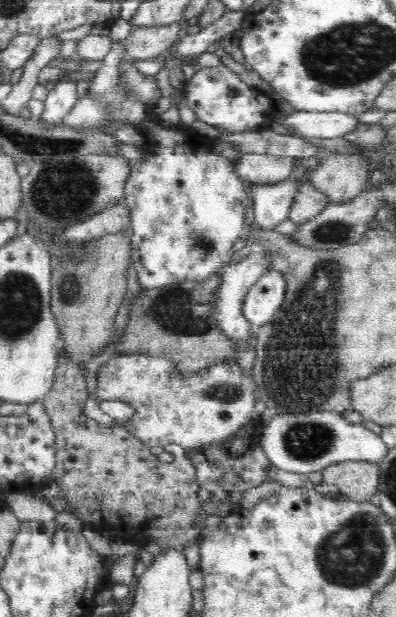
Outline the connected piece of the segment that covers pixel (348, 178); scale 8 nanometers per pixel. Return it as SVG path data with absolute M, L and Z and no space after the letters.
M329 153L312 171L309 182L326 194L328 204L337 204L350 201L363 192L369 177L367 157Z

